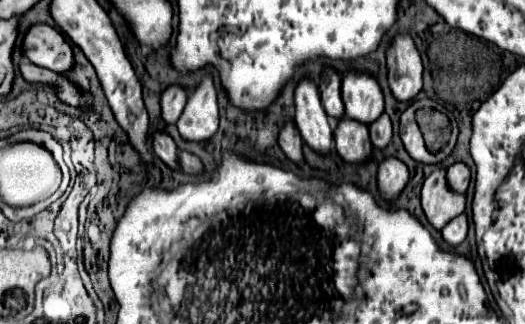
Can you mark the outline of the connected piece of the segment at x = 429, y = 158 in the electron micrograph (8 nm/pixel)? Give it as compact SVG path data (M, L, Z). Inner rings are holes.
M408 107L402 113L402 119L400 119L400 139L404 143L404 149L408 151L408 155L414 161L424 163L424 165L432 165L432 163L440 163L442 161L438 153L426 151L422 133L420 133L416 121L414 121L414 107Z

